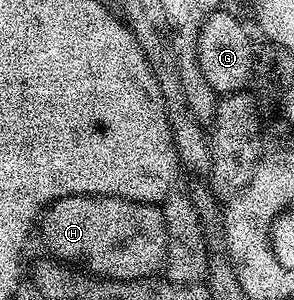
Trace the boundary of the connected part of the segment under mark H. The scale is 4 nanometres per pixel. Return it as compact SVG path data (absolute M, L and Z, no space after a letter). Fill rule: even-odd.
M63 197L44 210L38 221L38 233L44 236L44 245L49 249L51 256L61 263L73 263L72 261L84 261L89 274L105 279L142 279L161 272L164 257L168 253L168 236L166 235L166 219L164 210L159 204L146 201L127 201L124 197Z

